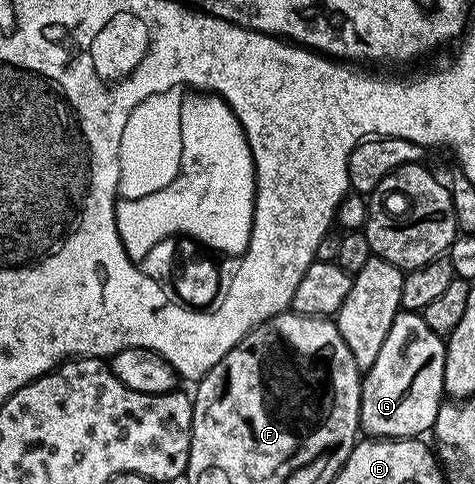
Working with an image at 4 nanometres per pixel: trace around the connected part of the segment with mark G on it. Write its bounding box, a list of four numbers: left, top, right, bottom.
[359,310,445,439]

